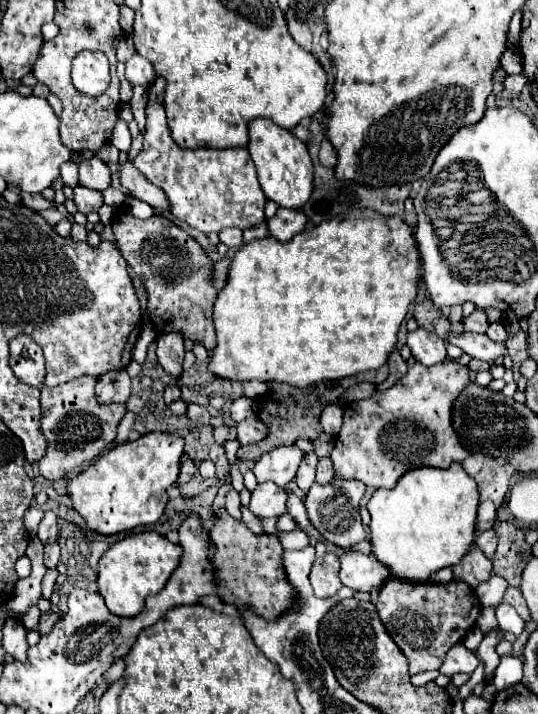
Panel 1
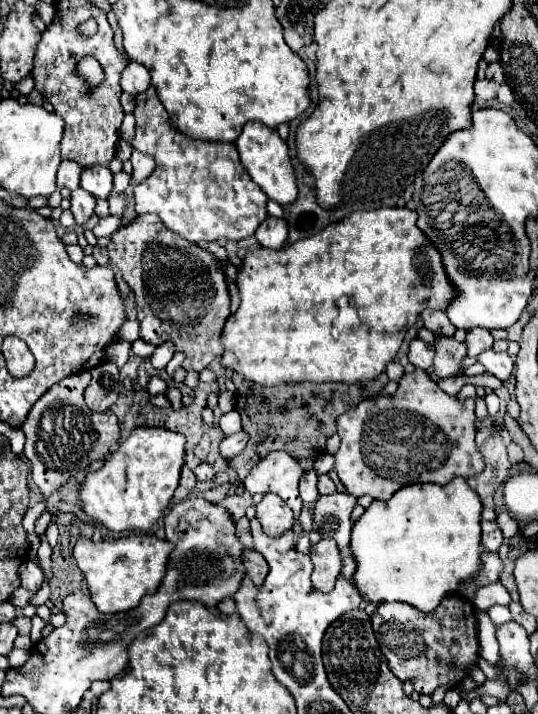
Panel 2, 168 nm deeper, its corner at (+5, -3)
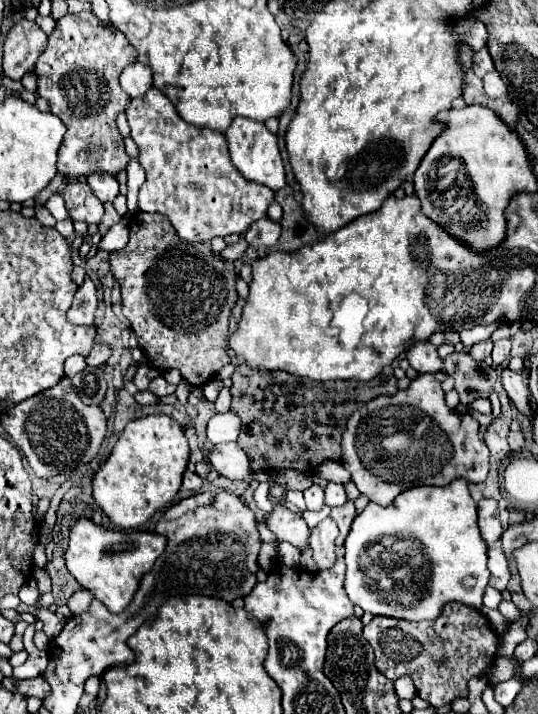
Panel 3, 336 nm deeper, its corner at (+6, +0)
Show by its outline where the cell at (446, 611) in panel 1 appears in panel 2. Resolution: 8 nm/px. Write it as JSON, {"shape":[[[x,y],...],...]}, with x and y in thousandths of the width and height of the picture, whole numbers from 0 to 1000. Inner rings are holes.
{"shape":[[[835,833],[801,859],[786,859],[745,842],[704,845],[690,861],[690,873],[727,940],[742,954],[764,954],[779,973],[805,971],[820,959],[853,959],[861,945],[846,945],[835,929],[872,937],[890,923],[887,864],[883,850],[868,836],[861,839],[857,833]]]}

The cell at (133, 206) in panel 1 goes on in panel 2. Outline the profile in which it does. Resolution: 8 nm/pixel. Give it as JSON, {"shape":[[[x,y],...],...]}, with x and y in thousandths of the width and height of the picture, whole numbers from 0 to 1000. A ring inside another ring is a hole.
{"shape":[[[199,301],[191,307],[184,307],[184,312],[173,318],[177,332],[203,332],[210,324],[217,324],[225,318],[229,304],[225,301]]]}

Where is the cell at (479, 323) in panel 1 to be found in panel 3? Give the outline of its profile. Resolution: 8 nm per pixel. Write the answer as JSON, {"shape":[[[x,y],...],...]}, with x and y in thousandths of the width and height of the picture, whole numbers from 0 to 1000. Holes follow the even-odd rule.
{"shape":[[[914,476],[888,479],[888,482],[881,482],[881,487],[874,487],[874,499],[881,504],[900,504],[903,499],[911,499],[911,493],[914,493]]]}

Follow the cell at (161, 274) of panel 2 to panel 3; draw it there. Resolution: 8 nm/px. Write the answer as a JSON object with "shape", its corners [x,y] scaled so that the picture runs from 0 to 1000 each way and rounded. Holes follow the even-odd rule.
{"shape":[[[257,297],[242,311],[238,345],[204,356],[204,373],[227,406],[227,440],[238,445],[279,513],[297,521],[327,515],[349,538],[372,543],[398,529],[413,513],[428,510],[428,499],[420,496],[424,448],[442,420],[442,384],[431,367],[420,370],[420,364],[409,356],[398,356],[387,342],[353,342],[335,336],[309,303]]]}

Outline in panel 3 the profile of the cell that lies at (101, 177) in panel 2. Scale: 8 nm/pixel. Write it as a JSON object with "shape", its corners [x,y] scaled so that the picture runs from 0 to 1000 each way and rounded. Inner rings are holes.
{"shape":[[[167,244],[164,261],[175,266],[175,272],[186,277],[186,283],[208,283],[223,269],[219,252],[204,244]]]}

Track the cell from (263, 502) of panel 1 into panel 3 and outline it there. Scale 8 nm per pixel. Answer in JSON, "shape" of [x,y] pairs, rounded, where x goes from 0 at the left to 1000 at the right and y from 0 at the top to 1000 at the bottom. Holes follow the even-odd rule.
{"shape":[[[513,709],[506,720],[498,720],[498,739],[513,748],[517,759],[539,759],[554,770],[572,768],[576,739],[569,737],[565,725],[539,717],[535,711]]]}

